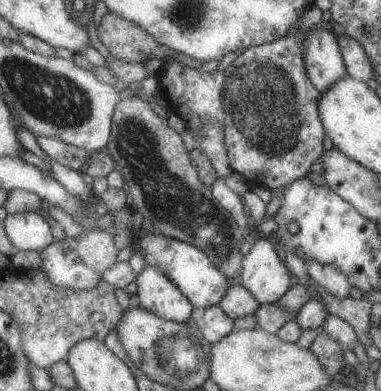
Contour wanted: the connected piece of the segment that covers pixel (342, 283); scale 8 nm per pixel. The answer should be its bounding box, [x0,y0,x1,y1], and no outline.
[304,259,353,298]

